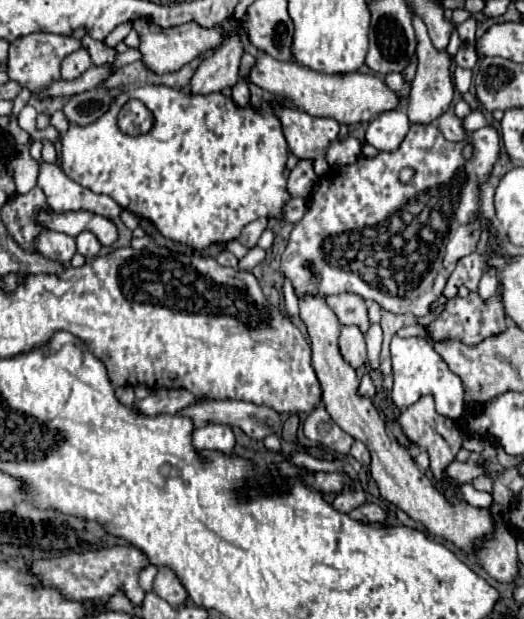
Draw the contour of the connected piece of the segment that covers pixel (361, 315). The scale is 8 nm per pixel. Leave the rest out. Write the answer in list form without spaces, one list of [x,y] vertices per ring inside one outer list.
[[[335,294],[325,298],[327,306],[335,312],[337,320],[345,326],[353,324],[361,332],[367,332],[369,328],[369,318],[367,318],[367,306],[361,296],[355,294]]]

